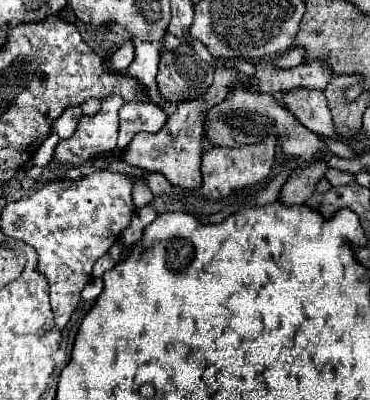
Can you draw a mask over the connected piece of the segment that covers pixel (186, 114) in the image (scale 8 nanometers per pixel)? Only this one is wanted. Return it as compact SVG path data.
M216 69L214 75L214 83L208 89L208 95L204 95L204 99L194 99L188 103L180 103L178 109L170 115L170 119L166 121L166 125L158 131L158 133L138 133L130 145L126 147L126 151L120 153L120 159L128 165L146 169L146 171L156 171L162 173L170 183L180 185L180 187L188 187L188 189L196 189L200 187L200 155L204 149L204 111L208 111L208 107L214 107L216 103L222 103L226 99L228 87L232 83L244 81L246 77L234 69Z

